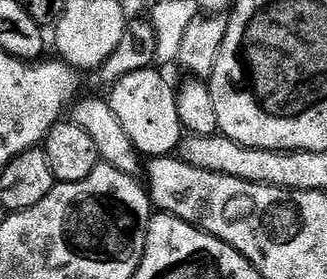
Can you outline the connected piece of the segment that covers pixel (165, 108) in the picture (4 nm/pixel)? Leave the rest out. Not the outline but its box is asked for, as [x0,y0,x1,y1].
[106,69,182,157]

